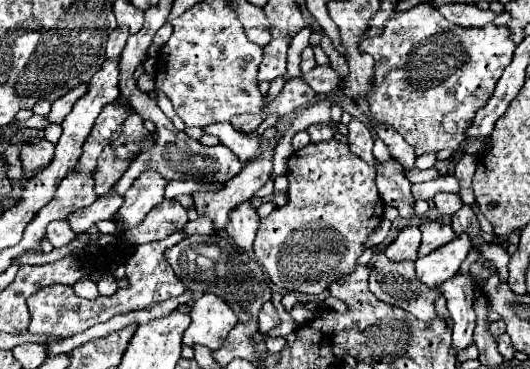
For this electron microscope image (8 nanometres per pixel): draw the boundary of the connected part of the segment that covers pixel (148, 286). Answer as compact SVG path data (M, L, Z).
M181 231L169 235L163 241L153 241L153 243L145 243L145 245L137 245L125 265L127 265L127 281L129 285L123 289L117 289L113 295L105 297L99 295L97 299L81 299L73 293L73 289L69 285L49 285L43 287L41 291L33 293L27 299L27 307L31 313L31 321L27 331L29 333L49 333L55 335L59 339L67 339L95 323L103 323L109 321L113 315L119 313L129 313L129 311L139 311L139 309L149 309L155 303L161 303L165 299L173 299L185 293L185 285L175 277L175 273L171 271L169 263L163 259L163 251L175 243L179 243L185 235L181 235Z

